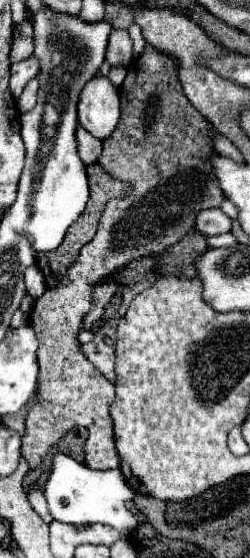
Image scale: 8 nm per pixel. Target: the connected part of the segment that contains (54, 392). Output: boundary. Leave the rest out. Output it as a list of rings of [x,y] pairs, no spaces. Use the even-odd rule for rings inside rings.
[[[149,43],[143,55],[129,67],[119,87],[121,121],[113,135],[105,139],[99,163],[111,177],[129,181],[135,191],[131,197],[107,201],[97,235],[81,249],[69,275],[65,275],[53,293],[43,293],[29,315],[29,323],[39,339],[39,397],[37,407],[27,413],[21,453],[31,469],[39,469],[41,455],[47,455],[67,431],[79,425],[89,429],[84,447],[85,465],[89,469],[117,469],[121,465],[109,413],[115,385],[81,355],[77,343],[81,319],[91,307],[91,291],[127,261],[161,253],[177,243],[177,239],[183,239],[193,229],[197,211],[219,207],[225,201],[211,161],[217,155],[213,147],[215,129],[185,99],[177,69],[177,59],[169,59],[169,55],[149,47]],[[151,97],[157,101],[153,113],[145,107]]]

